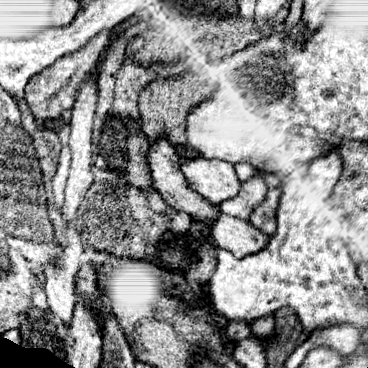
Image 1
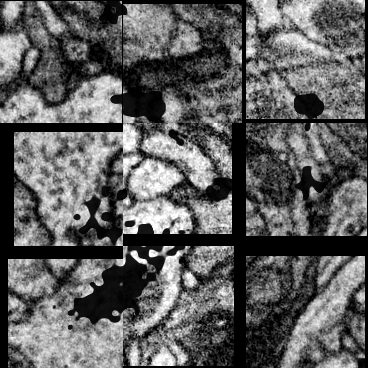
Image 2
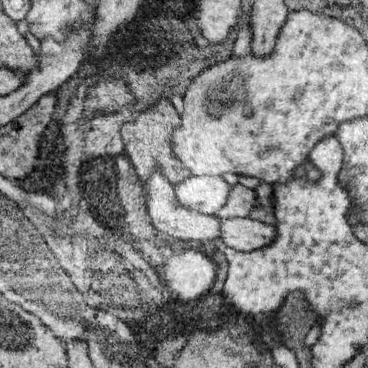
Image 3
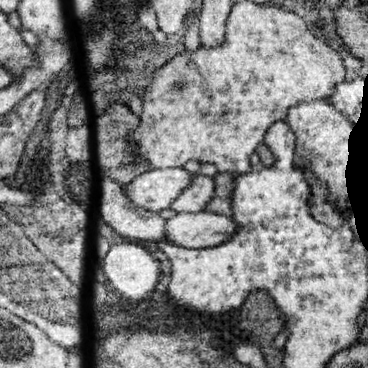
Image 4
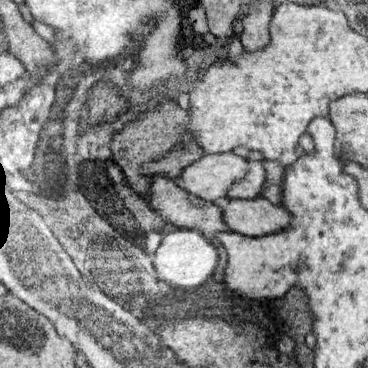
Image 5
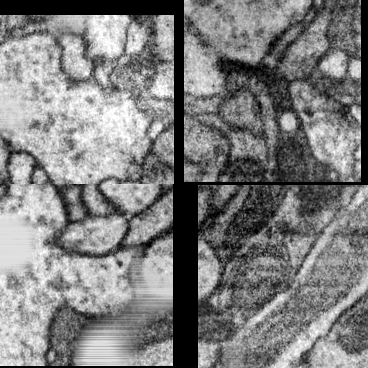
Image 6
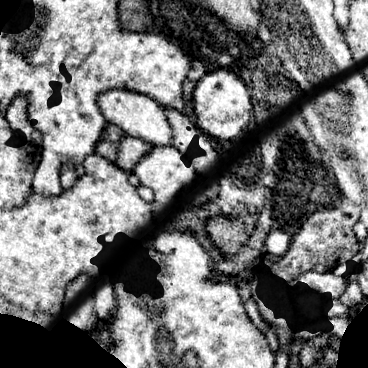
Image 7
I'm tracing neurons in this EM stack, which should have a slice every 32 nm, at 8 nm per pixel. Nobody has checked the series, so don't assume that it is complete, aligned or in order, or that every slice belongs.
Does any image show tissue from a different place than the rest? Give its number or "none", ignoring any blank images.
none

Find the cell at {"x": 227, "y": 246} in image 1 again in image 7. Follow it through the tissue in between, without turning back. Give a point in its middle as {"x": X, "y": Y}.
{"x": 138, "y": 115}

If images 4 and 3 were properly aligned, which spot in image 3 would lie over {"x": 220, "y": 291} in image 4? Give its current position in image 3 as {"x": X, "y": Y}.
{"x": 263, "y": 293}

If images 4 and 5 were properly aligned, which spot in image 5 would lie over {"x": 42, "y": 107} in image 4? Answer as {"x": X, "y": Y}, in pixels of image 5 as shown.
{"x": 54, "y": 98}

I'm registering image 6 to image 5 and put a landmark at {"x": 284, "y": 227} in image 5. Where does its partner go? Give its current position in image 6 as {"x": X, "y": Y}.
{"x": 72, "y": 246}

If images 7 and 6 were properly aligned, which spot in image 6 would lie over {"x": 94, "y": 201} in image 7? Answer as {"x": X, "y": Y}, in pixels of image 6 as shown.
{"x": 66, "y": 161}

